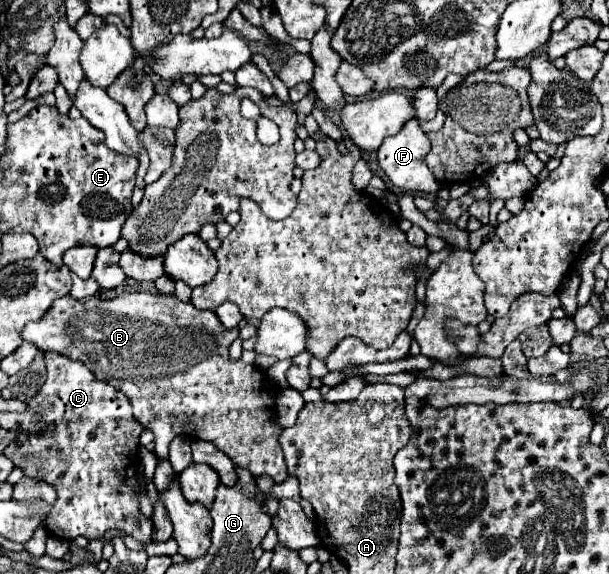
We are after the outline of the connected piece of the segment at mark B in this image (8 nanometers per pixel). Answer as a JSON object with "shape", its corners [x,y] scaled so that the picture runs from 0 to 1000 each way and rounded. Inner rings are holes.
{"shape":[[[209,509],[182,523],[153,516],[136,526],[110,512],[94,523],[67,557],[48,561],[34,582],[38,592],[54,596],[71,613],[97,613],[113,627],[136,631],[159,662],[199,679],[218,707],[222,732],[255,756],[251,770],[261,805],[274,801],[278,770],[291,756],[307,756],[350,770],[415,829],[438,826],[452,843],[471,833],[471,808],[458,774],[465,746],[458,742],[452,714],[455,679],[425,641],[389,641],[392,627],[379,627],[376,603],[392,585],[392,571],[369,571],[350,540],[327,540],[317,537],[314,526],[304,530],[287,516],[248,509]]]}

